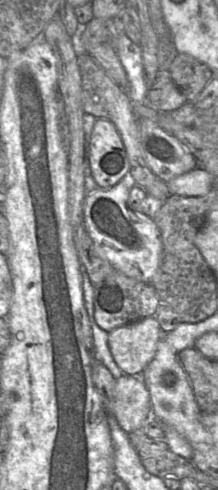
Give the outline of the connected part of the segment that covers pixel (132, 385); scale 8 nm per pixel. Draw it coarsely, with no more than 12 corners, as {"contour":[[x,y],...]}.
{"contour":[[116,379],[112,414],[126,433],[152,417],[142,379]]}

